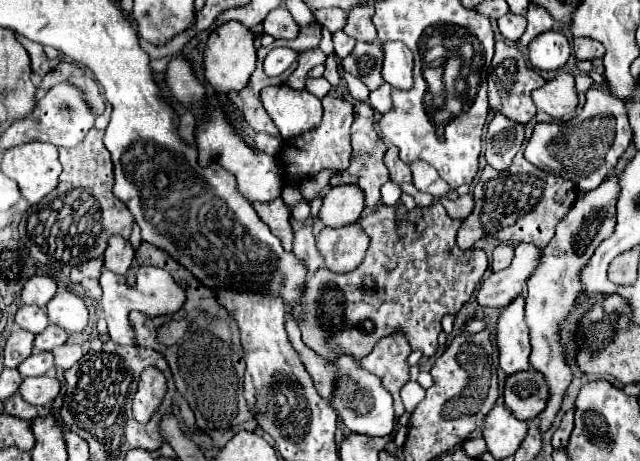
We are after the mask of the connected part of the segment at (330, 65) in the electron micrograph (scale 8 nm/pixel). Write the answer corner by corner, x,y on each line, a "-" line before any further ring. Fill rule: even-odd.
329,55
327,61
325,61
325,75
323,75
335,89
339,87
341,83
341,77
339,77
339,67
337,67
337,57
335,55

